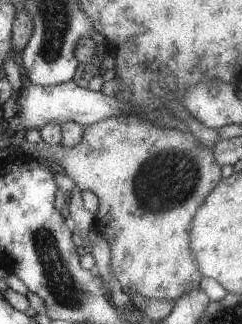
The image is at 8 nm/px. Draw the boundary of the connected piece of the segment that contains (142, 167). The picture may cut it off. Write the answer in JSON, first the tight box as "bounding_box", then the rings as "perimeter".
{"bounding_box":[47,113,222,300],"perimeter":[[[122,113],[119,115],[112,115],[110,118],[95,122],[84,127],[84,134],[80,143],[67,147],[64,144],[48,146],[47,160],[54,161],[68,177],[70,177],[81,191],[92,191],[99,198],[99,211],[96,213],[96,228],[98,232],[103,234],[103,237],[108,240],[111,246],[112,266],[117,274],[117,280],[120,282],[123,292],[126,292],[133,300],[144,297],[145,299],[168,299],[176,300],[180,296],[184,296],[198,288],[202,278],[203,272],[199,267],[199,262],[196,260],[195,254],[191,247],[191,230],[196,212],[206,202],[208,195],[218,186],[222,180],[222,168],[219,162],[215,159],[215,154],[212,148],[202,148],[200,142],[186,130],[178,130],[178,128],[159,127],[145,120],[138,120],[132,115]]]}

